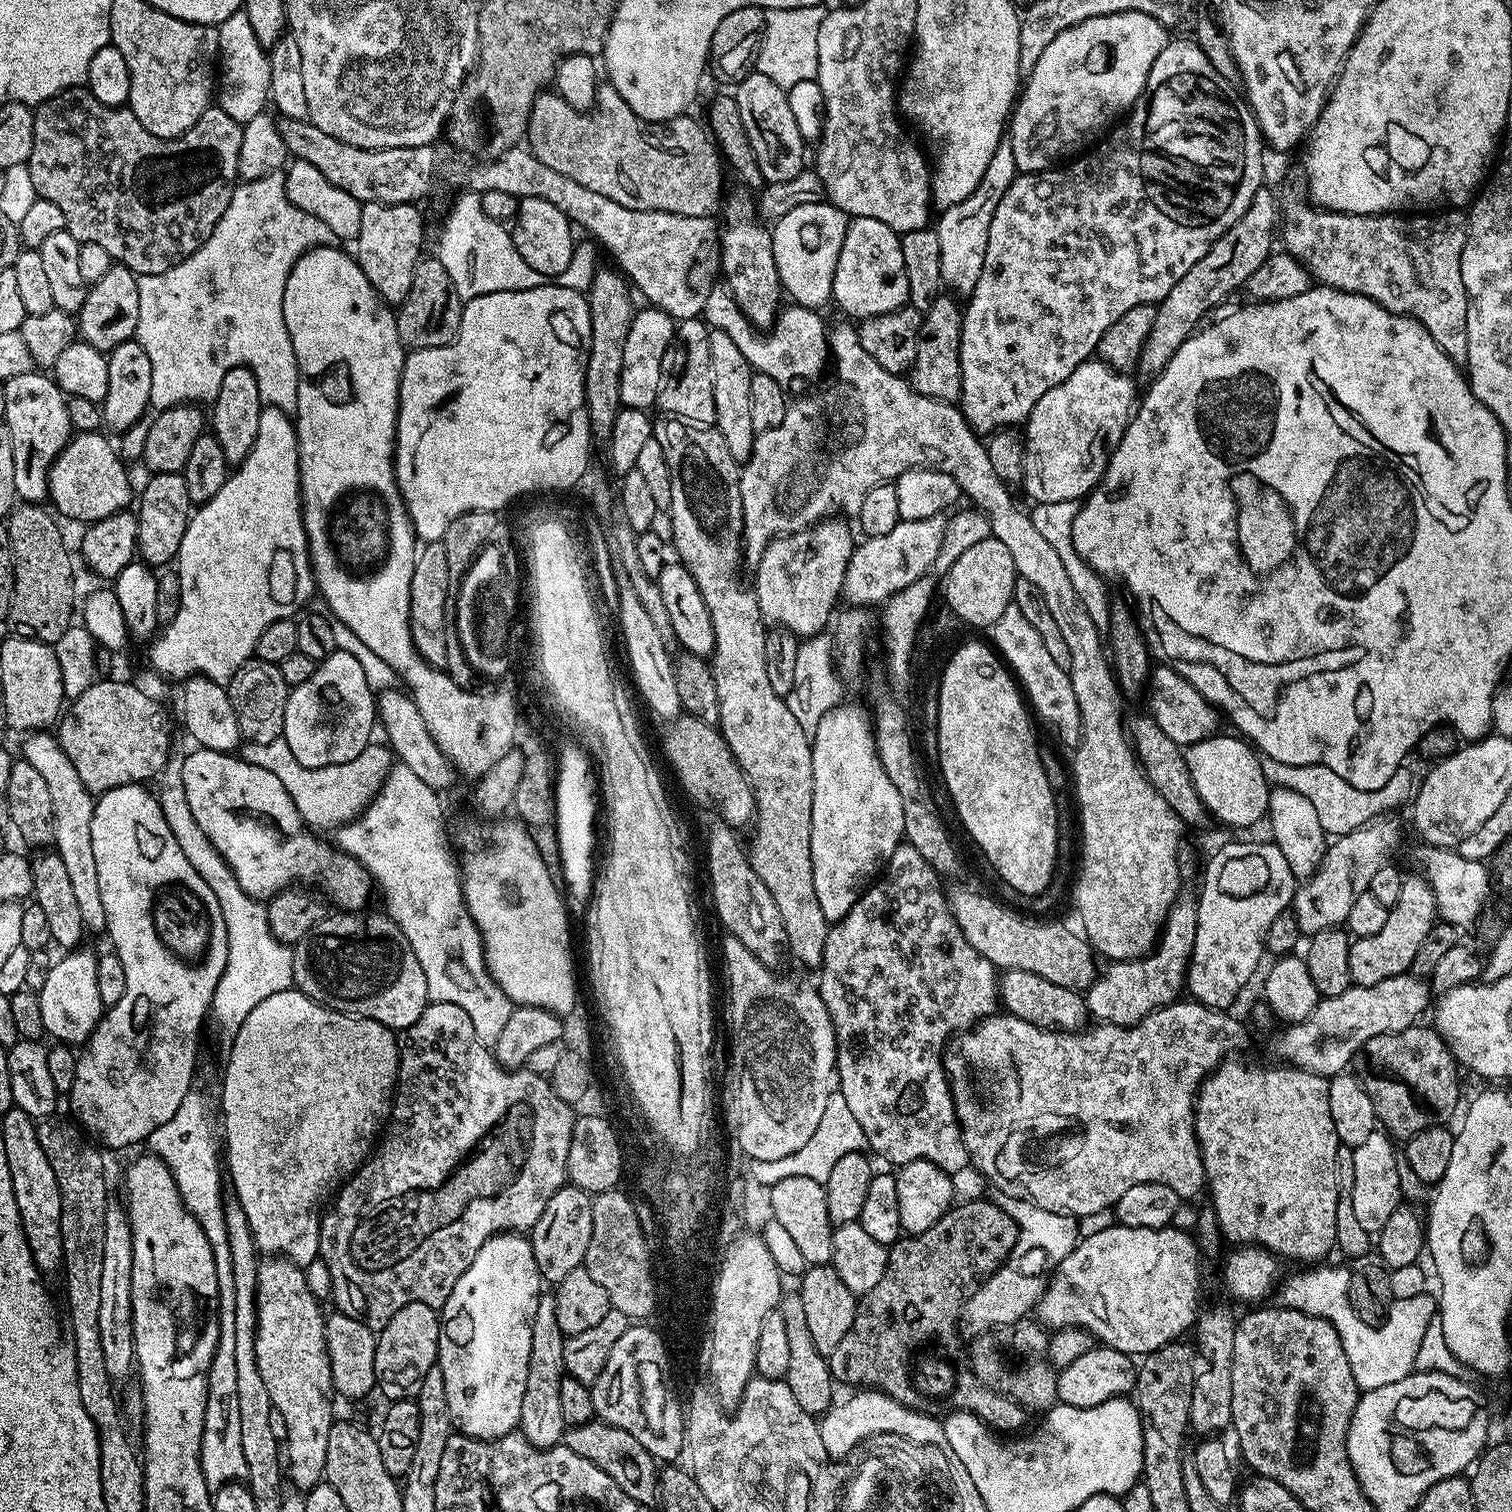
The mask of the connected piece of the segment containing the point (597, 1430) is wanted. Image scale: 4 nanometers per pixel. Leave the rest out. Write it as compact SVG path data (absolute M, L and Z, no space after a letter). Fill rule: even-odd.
M594 1418L585 1424L565 1427L562 1444L563 1447L574 1450L574 1454L586 1458L586 1462L594 1462L598 1470L610 1474L610 1478L614 1478L620 1489L634 1498L634 1502L645 1506L657 1503L658 1464L642 1446L642 1442L634 1438L634 1434L626 1434L626 1430L618 1426L610 1426L605 1420Z

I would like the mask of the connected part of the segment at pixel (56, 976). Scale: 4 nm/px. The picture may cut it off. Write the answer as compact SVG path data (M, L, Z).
M69 951L53 968L49 967L46 982L38 989L45 1033L49 1037L53 1036L53 1041L69 1046L87 1045L102 1015L98 998L97 953L80 951Z

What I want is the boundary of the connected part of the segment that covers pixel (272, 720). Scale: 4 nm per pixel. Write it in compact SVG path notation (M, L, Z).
M253 658L232 675L226 689L229 694L230 706L234 708L235 717L238 720L241 737L247 743L269 744L283 737L286 702L290 689L286 678L282 678L282 670L278 664L262 662Z

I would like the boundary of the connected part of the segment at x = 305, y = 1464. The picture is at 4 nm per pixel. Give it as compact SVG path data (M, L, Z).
M268 1258L261 1263L258 1270L258 1286L256 1287L256 1357L258 1358L258 1370L262 1373L262 1382L266 1382L266 1391L272 1399L272 1406L282 1414L286 1421L286 1438L282 1441L286 1449L286 1480L293 1489L310 1490L315 1484L324 1480L324 1467L326 1466L326 1446L330 1442L330 1430L334 1423L332 1416L332 1400L328 1395L333 1395L332 1371L330 1370L330 1358L326 1350L326 1334L324 1333L325 1313L320 1313L320 1304L316 1301L316 1296L312 1293L312 1288L308 1285L308 1280L304 1277L305 1269L293 1260L287 1258Z

